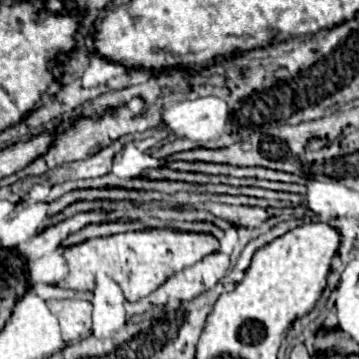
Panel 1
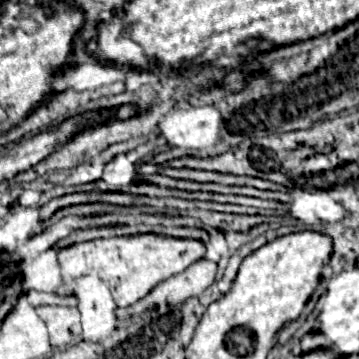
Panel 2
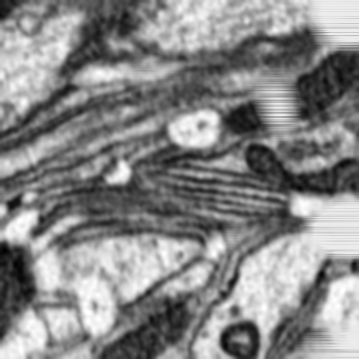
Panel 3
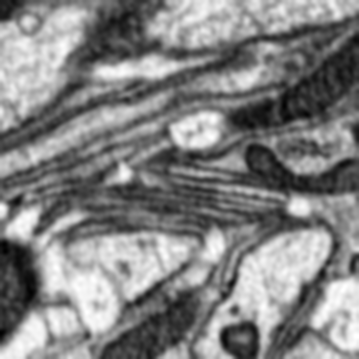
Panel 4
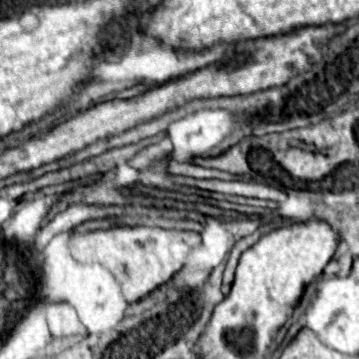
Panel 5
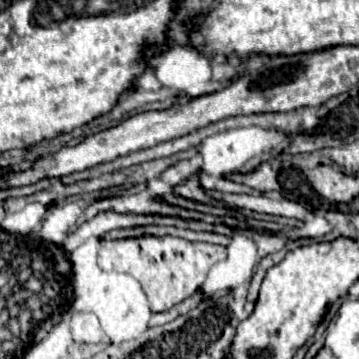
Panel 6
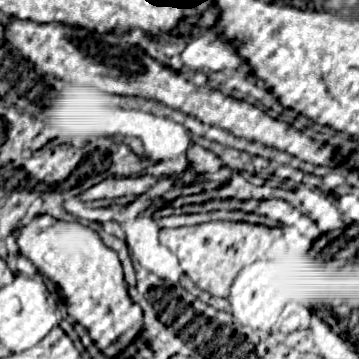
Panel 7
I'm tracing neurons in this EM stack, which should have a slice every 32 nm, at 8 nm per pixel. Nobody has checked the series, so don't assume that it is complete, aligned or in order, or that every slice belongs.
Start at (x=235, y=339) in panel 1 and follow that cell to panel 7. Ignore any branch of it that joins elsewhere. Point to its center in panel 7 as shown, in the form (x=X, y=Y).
(x=90, y=279)

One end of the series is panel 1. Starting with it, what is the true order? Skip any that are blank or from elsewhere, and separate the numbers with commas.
1, 2, 3, 4, 5, 6, 7

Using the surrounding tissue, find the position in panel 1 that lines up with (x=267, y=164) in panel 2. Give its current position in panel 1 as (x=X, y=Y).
(x=277, y=154)

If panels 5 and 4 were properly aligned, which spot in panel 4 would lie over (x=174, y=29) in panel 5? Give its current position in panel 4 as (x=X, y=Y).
(x=174, y=29)

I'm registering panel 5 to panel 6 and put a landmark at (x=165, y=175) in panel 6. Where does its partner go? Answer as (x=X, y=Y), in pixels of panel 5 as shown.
(x=135, y=162)

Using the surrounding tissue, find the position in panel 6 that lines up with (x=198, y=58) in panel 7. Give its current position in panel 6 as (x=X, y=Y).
(x=195, y=72)

